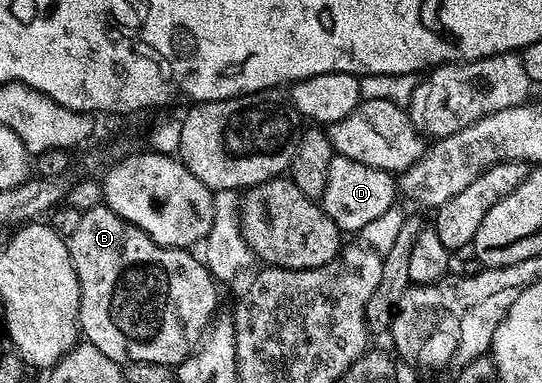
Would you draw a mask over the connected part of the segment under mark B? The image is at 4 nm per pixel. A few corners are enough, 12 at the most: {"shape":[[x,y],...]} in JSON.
{"shape":[[104,203],[67,240],[79,329],[176,367],[218,312],[200,256]]}

